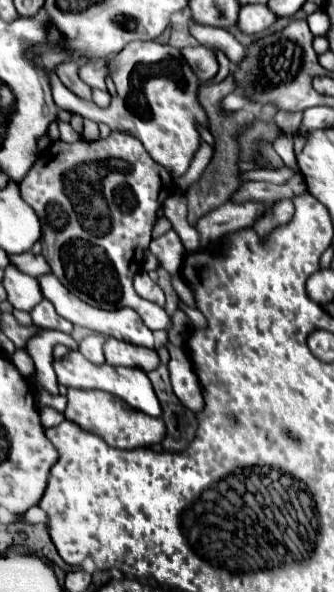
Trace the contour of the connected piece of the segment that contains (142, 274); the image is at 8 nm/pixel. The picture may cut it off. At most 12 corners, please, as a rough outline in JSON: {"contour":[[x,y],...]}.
{"contour":[[139,271],[133,286],[140,297],[165,307],[165,295],[148,273]]}

